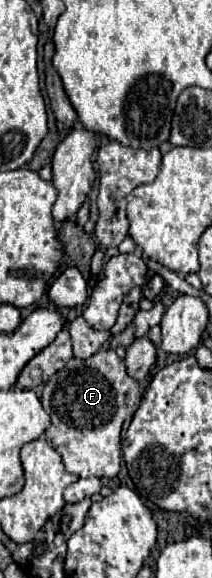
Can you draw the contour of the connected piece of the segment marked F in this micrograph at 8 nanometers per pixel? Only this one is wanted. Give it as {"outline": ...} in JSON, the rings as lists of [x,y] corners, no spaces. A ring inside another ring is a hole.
{"outline":[[[103,347],[89,359],[73,357],[63,369],[59,369],[43,387],[41,405],[51,417],[51,425],[45,431],[47,443],[61,453],[63,465],[69,473],[79,477],[117,477],[121,469],[121,427],[127,417],[135,413],[141,401],[141,387],[137,379],[131,379],[125,369],[125,361],[117,357],[115,349]]]}

